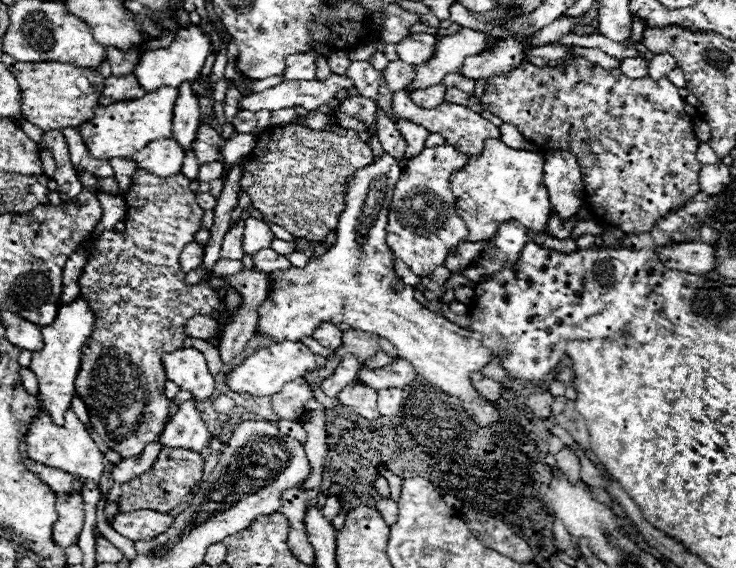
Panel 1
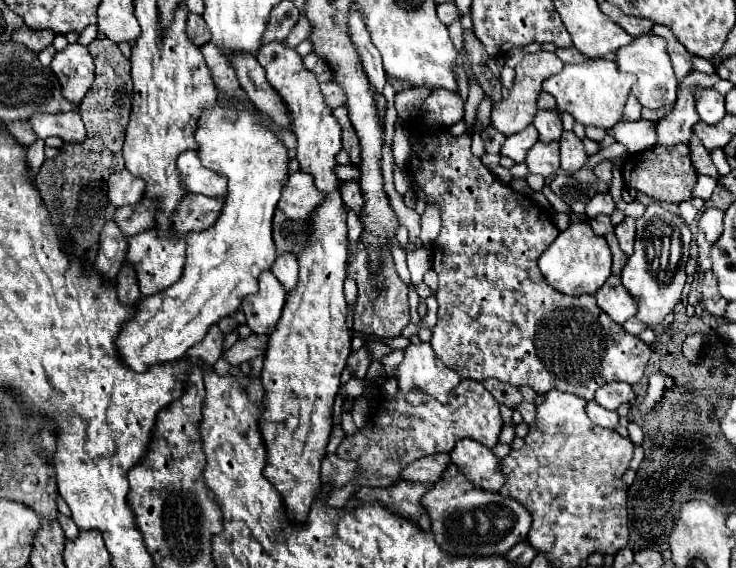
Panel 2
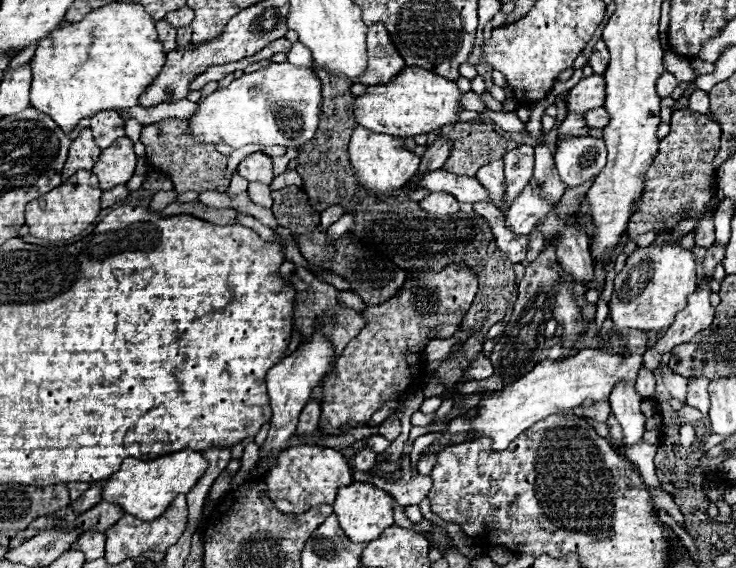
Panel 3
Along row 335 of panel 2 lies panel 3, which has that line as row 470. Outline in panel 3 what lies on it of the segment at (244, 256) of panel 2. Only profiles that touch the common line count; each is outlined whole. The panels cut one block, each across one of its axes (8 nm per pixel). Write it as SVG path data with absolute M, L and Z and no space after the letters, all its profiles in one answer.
M182 450L178 454L166 454L166 458L154 458L146 462L136 458L126 458L118 474L110 476L104 482L102 500L114 502L126 514L132 514L140 520L150 522L162 516L178 494L188 494L198 484L206 468L208 468L208 460L204 458L202 452L196 452L196 450Z

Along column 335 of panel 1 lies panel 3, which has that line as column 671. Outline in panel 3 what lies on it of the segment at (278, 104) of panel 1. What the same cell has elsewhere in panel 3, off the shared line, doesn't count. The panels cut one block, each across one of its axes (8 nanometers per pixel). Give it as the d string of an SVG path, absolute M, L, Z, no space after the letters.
M664 72L664 74L658 78L658 82L656 82L656 88L658 88L660 98L670 98L676 86L678 86L678 82L676 82L676 78L674 78L670 72Z

